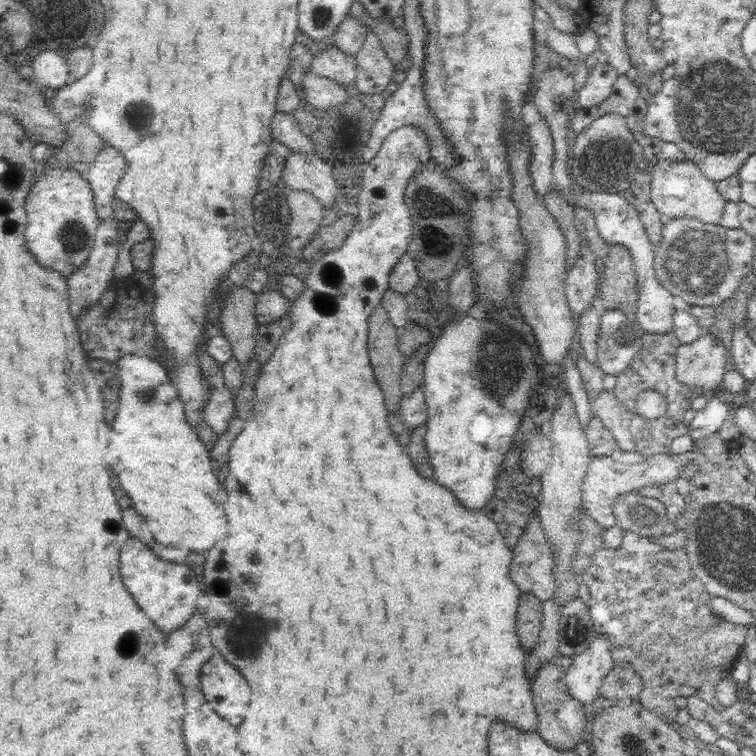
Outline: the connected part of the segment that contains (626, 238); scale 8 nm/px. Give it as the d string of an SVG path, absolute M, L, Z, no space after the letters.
M591 192L589 200L591 200L589 210L593 212L595 226L597 226L597 232L593 236L595 244L599 248L623 244L631 252L633 266L635 266L635 276L637 276L637 314L633 316L635 322L647 334L673 332L673 312L675 312L673 294L669 290L665 290L665 286L655 276L655 246L649 242L649 238L643 230L643 222L639 220L639 214L637 214L635 206L629 204L625 200L625 194L621 194L621 192L617 192L617 194Z

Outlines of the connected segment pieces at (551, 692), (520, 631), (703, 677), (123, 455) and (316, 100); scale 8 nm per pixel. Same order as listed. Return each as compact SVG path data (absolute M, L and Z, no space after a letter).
M559 660L543 662L543 666L537 670L531 682L531 692L533 692L533 706L539 720L537 734L541 736L541 740L557 750L575 750L575 746L581 744L583 740L583 728L591 714L589 708L585 708L579 700L575 700L569 694L565 672L559 668Z
M521 592L519 596L519 606L517 606L517 638L523 650L533 650L539 632L541 632L541 622L543 622L543 604L529 592Z
M629 492L617 498L613 514L619 522L617 526L623 530L621 546L617 550L607 550L601 546L593 554L587 570L581 574L581 584L589 588L587 610L595 634L603 634L609 640L613 662L629 662L639 674L643 688L637 702L643 704L653 716L669 720L671 714L679 708L677 702L689 696L697 696L717 712L725 712L727 708L715 700L713 690L723 678L729 676L733 662L737 660L737 654L745 642L747 626L731 624L711 612L711 594L691 572L691 564L683 548L669 550L655 544L655 538L667 530L667 510L661 502L645 496L641 498L637 492Z
M127 354L121 356L115 364L121 386L117 394L117 414L113 418L109 436L109 444L113 448L113 452L109 452L111 472L115 472L115 478L121 484L123 492L129 496L139 516L147 522L153 538L161 548L183 546L187 550L205 554L219 540L225 538L225 514L221 508L225 500L225 490L211 472L209 454L203 442L185 422L185 410L181 408L177 390L169 382L167 368L159 360L153 360L149 356Z
M307 72L303 76L303 82L299 86L305 94L305 102L311 104L313 108L329 110L329 108L339 108L343 102L351 100L353 92L347 92L345 86L339 86L327 78L319 78L315 72Z

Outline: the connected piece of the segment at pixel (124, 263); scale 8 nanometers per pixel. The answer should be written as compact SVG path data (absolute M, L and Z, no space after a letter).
M135 218L131 222L131 228L127 232L127 236L123 238L119 250L117 250L117 260L113 266L113 280L121 280L121 278L131 278L131 274L135 272L133 262L131 262L131 246L145 242L149 238L149 230L147 226L141 222L141 218Z

